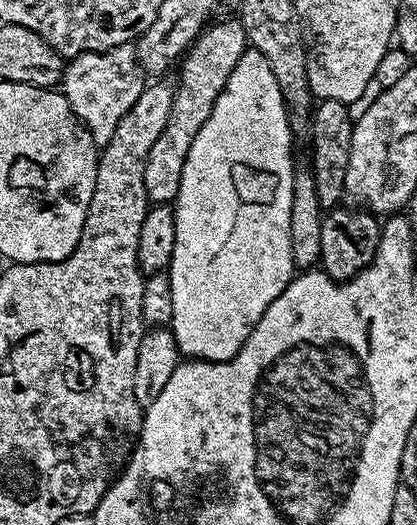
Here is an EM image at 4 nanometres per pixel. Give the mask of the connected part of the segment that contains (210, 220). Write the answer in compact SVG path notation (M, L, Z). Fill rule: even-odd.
M249 48L244 51L242 60L238 60L238 64L234 64L234 72L230 72L230 80L226 80L226 88L222 88L222 92L214 104L214 112L210 112L208 126L212 128L205 129L198 141L190 144L190 156L186 156L186 168L182 168L182 188L178 188L178 196L174 203L176 243L174 244L174 256L169 271L172 295L174 296L174 316L170 329L176 341L176 346L185 359L202 362L225 362L239 352L242 344L246 344L250 332L254 332L254 328L258 324L258 320L262 320L266 308L270 308L270 304L274 304L274 300L278 296L282 296L282 292L292 283L294 277L292 253L290 252L290 208L294 204L296 168L294 154L291 154L292 146L288 143L290 140L293 141L294 135L288 127L288 105L284 102L282 88L278 88L278 80L274 76L266 56L262 56L262 52ZM215 126L253 126L253 130L238 131L236 138L244 143L241 144L240 151L237 154L228 154L226 147L216 146L219 142L226 141L228 134L224 130L212 130ZM203 145L205 146L204 154L200 154Z

